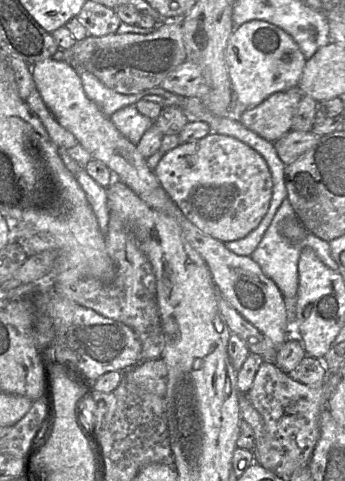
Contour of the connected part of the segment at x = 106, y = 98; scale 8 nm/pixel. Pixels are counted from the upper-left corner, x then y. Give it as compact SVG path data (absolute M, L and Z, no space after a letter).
M67 61L80 76L87 97L97 105L101 112L111 117L114 112L129 105L135 105L143 99L143 93L125 95L104 85L95 75L87 71L78 62Z

